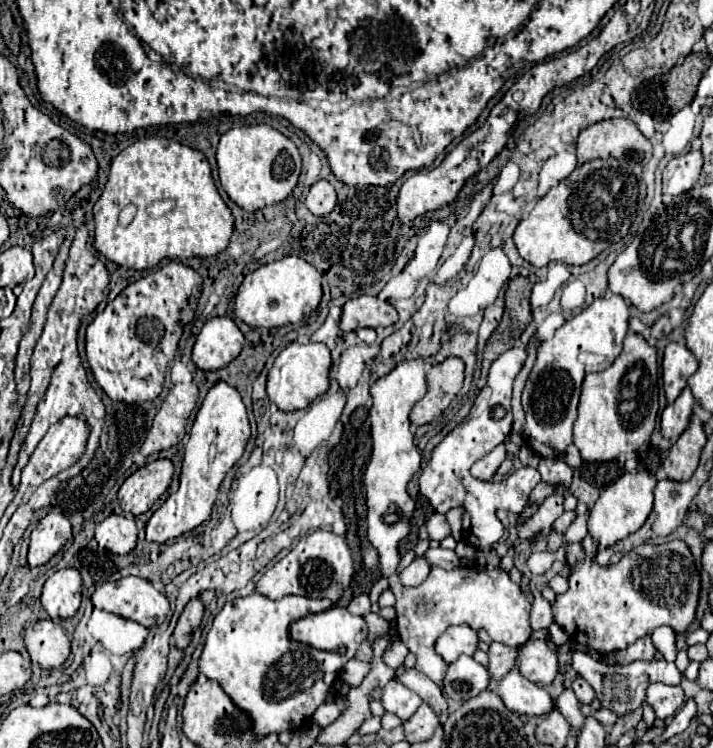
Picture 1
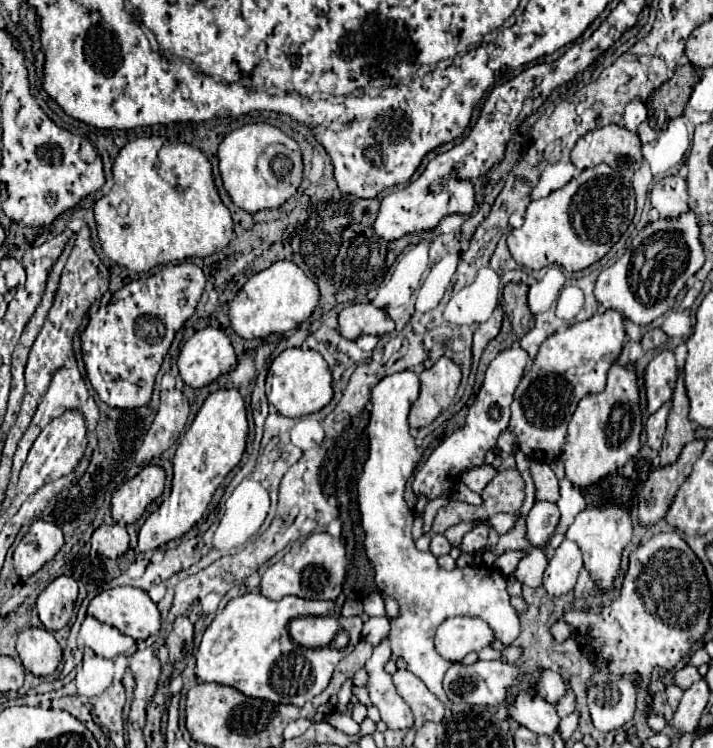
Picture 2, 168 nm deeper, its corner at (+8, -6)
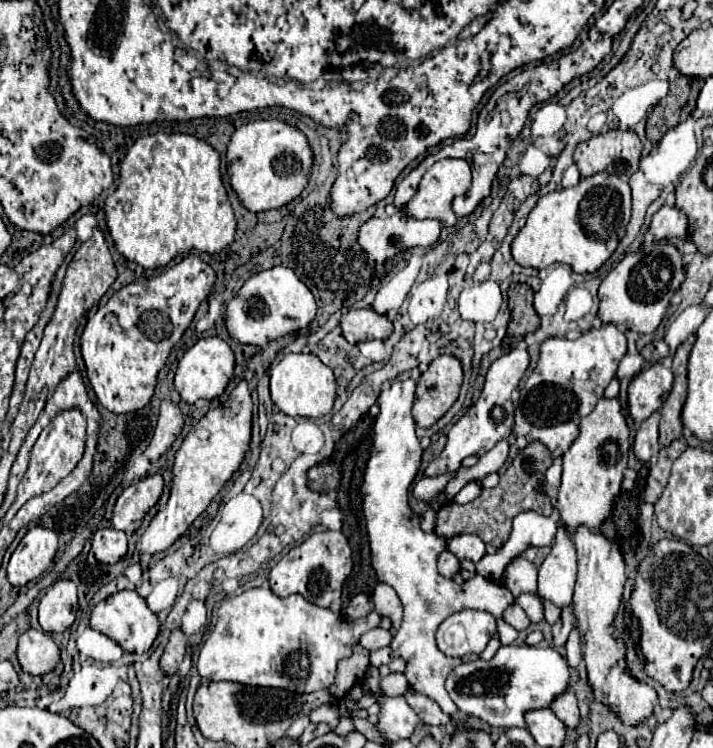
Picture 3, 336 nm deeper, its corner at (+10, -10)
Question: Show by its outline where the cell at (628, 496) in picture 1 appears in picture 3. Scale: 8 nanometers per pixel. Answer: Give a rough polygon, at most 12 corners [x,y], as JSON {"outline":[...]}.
{"outline":[[573,534],[573,594],[589,684],[625,724],[651,716],[657,692],[625,670],[611,636],[627,580],[619,544]]}

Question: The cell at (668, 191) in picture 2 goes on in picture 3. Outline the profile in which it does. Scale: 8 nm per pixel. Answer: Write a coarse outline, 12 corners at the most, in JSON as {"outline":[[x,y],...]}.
{"outline":[[661,206],[651,220],[655,240],[687,234],[687,214]]}

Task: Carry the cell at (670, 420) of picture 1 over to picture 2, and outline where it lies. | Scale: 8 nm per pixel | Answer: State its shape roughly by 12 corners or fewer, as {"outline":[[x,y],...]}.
{"outline":[[671,402],[645,424],[647,446],[659,450]]}

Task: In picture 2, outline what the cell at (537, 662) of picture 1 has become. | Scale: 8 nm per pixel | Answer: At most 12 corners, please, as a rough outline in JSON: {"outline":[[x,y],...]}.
{"outline":[[543,670],[537,680],[539,696],[557,704],[567,690],[563,678]]}

